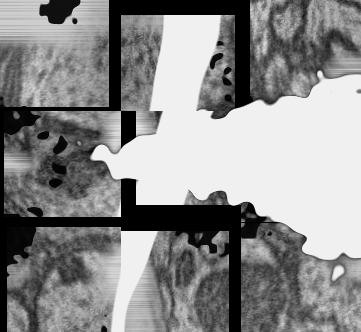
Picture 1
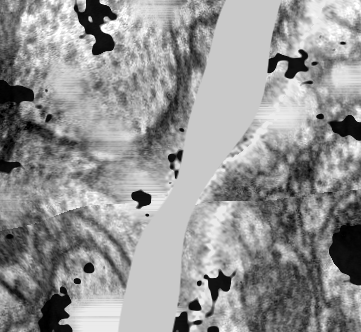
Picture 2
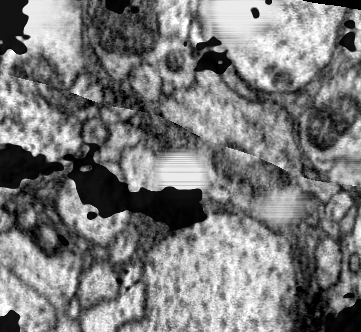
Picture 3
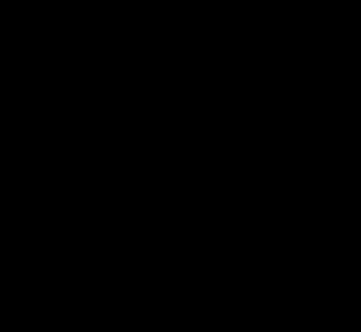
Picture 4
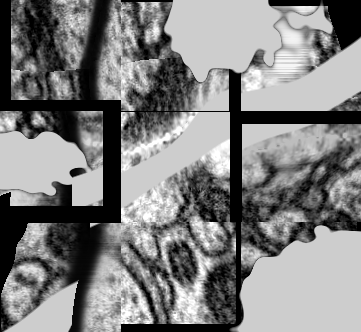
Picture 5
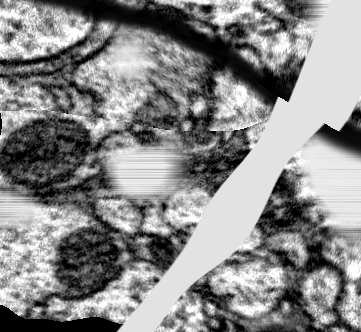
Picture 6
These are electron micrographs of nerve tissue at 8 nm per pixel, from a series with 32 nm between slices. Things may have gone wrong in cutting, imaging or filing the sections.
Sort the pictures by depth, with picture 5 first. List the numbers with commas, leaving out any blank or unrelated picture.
5, 1, 3, 2, 6

